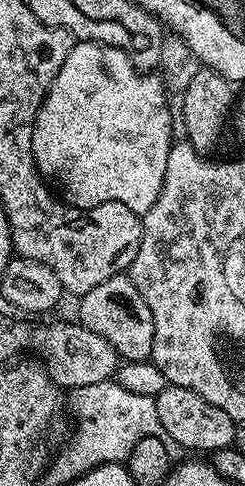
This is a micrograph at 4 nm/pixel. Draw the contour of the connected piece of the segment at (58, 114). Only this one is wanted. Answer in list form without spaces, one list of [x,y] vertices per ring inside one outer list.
[[[79,41],[69,51],[69,55],[65,55],[65,63],[61,63],[61,71],[57,71],[47,92],[47,98],[44,99],[43,105],[35,116],[33,139],[31,140],[35,165],[44,178],[50,179],[52,182],[55,180],[63,188],[62,200],[74,208],[88,210],[101,203],[116,201],[129,207],[129,211],[140,215],[145,214],[149,211],[149,207],[153,207],[153,203],[157,203],[157,195],[161,195],[161,183],[165,183],[165,167],[169,163],[169,151],[173,144],[171,113],[166,109],[167,99],[169,99],[169,93],[164,88],[163,78],[154,72],[136,69],[125,51],[112,45],[98,45],[95,41]]]

